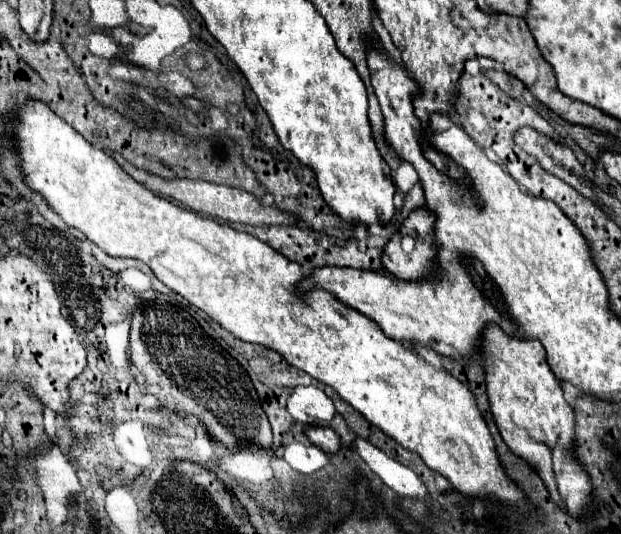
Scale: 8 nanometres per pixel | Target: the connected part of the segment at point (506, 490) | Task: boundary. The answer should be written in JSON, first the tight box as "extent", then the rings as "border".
{"extent":[16,100,522,504],"border":[[[28,100],[18,114],[20,122],[16,124],[16,144],[22,154],[24,180],[48,200],[68,226],[78,228],[110,256],[142,260],[154,270],[160,282],[206,312],[232,336],[278,352],[290,366],[296,366],[334,388],[340,398],[358,410],[372,426],[394,438],[404,448],[416,452],[428,468],[448,478],[462,494],[474,496],[474,492],[478,492],[478,496],[498,496],[498,500],[510,500],[510,504],[516,504],[522,492],[502,476],[490,430],[478,412],[474,396],[470,396],[470,390],[460,384],[460,380],[454,380],[446,370],[426,364],[414,350],[400,342],[386,338],[378,324],[338,302],[330,292],[322,288],[300,292],[298,284],[306,278],[306,272],[298,262],[288,260],[246,232],[232,230],[212,218],[202,218],[198,212],[168,202],[138,184],[112,156],[86,142],[44,102]]]}

